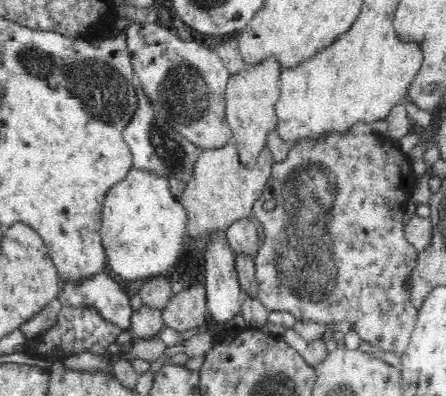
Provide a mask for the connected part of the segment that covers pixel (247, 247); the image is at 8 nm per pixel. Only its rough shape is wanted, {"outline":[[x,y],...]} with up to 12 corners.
{"outline":[[239,218],[225,241],[234,256],[254,256],[261,246],[257,221]]}

